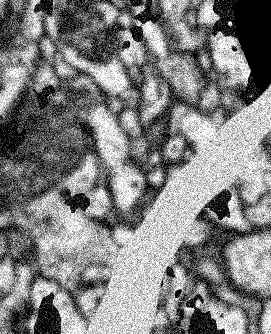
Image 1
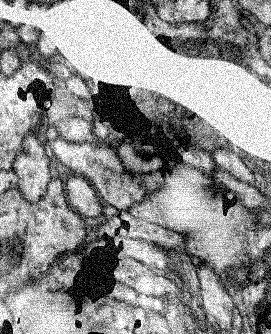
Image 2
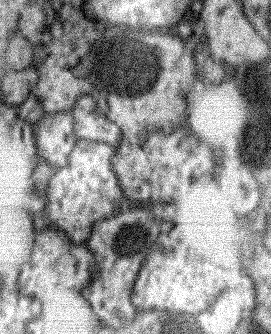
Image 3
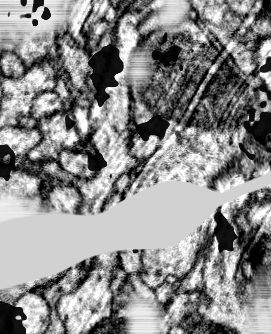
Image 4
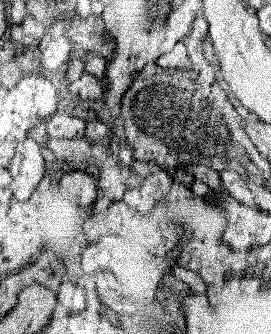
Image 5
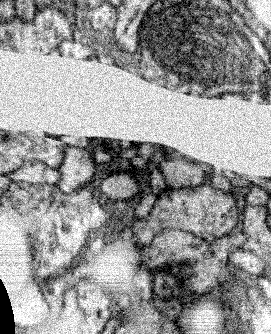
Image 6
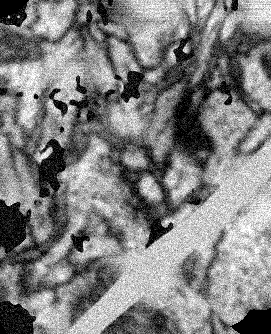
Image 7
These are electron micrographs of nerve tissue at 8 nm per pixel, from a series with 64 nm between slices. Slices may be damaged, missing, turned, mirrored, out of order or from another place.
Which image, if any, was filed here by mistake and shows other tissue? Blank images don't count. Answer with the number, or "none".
3

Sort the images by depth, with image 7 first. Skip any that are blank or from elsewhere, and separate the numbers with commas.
7, 2, 5, 6, 1, 4

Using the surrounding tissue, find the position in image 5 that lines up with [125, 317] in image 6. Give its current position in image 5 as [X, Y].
[76, 314]

